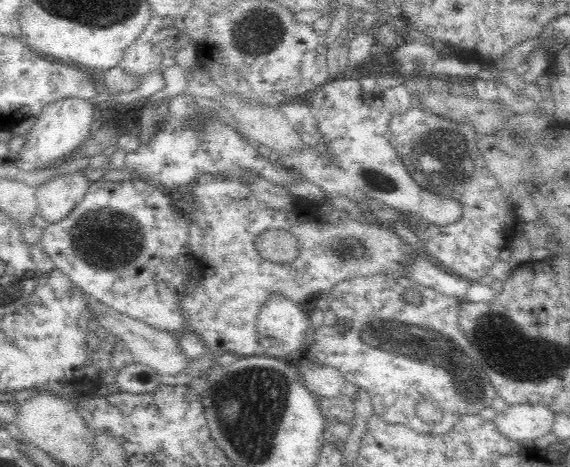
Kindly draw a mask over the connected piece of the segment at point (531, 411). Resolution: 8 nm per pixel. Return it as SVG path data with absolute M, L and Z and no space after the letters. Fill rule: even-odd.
M540 404L508 405L505 410L487 413L497 431L520 446L541 446L551 437L554 412Z

